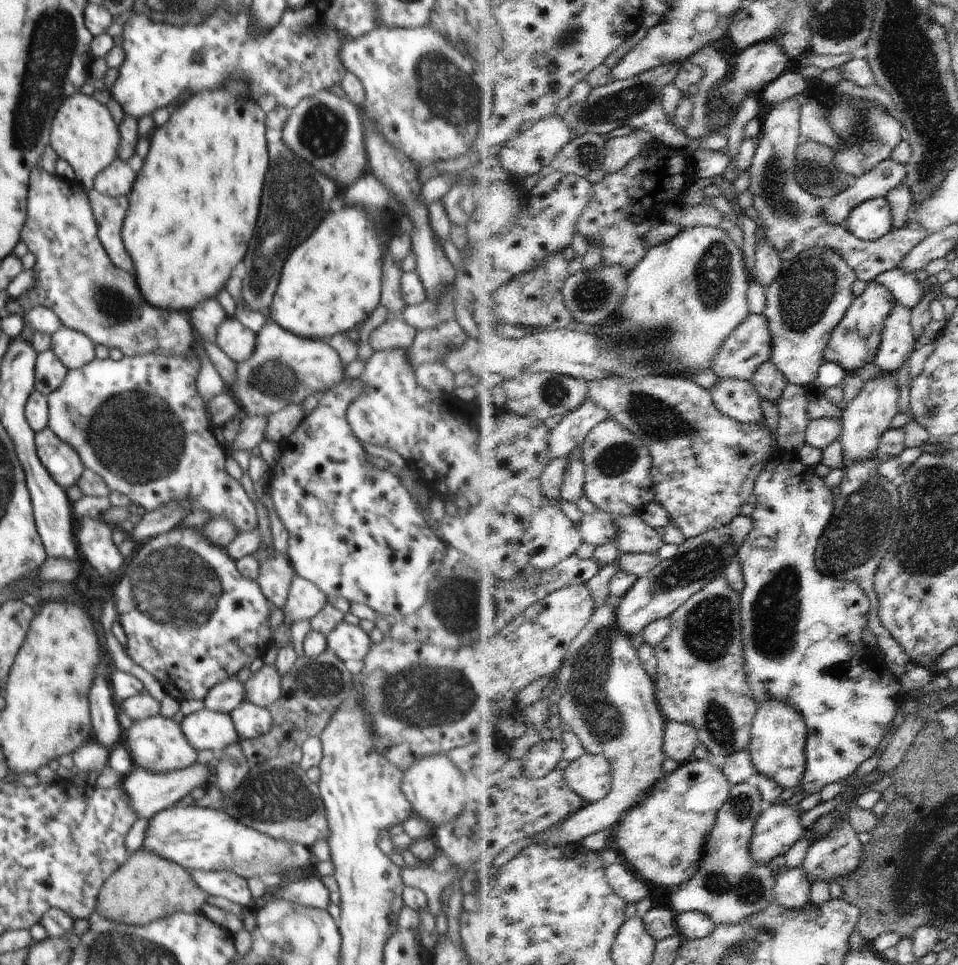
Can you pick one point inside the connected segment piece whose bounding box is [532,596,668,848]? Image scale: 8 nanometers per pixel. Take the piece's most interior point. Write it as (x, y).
(610, 701)

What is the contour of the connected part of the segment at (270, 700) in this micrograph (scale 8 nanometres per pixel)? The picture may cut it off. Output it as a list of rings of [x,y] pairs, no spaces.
[[[258,663],[252,676],[243,685],[243,700],[254,706],[270,706],[276,703],[282,694],[281,676],[274,664]]]

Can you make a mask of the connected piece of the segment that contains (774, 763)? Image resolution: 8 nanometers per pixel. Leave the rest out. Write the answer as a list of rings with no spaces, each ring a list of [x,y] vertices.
[[[780,700],[764,702],[759,706],[759,713],[756,715],[753,735],[749,749],[758,773],[774,778],[785,789],[794,789],[803,784],[808,770],[807,746],[810,729],[802,712]]]

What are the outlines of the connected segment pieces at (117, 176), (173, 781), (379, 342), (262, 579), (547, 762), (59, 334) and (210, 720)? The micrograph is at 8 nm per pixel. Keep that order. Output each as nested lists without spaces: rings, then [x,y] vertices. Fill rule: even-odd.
[[[120,158],[112,160],[94,179],[93,188],[110,197],[127,196],[136,182],[137,174]]]
[[[216,759],[208,764],[194,763],[192,766],[172,771],[171,773],[156,773],[144,768],[135,767],[128,776],[122,778],[119,783],[124,794],[128,796],[128,802],[137,818],[151,820],[161,810],[173,807],[194,788],[207,787],[208,778],[214,770]]]
[[[388,316],[386,322],[380,324],[370,334],[372,350],[388,350],[390,348],[408,348],[415,339],[417,330],[408,326],[401,316]]]
[[[274,552],[272,558],[259,561],[257,582],[262,594],[276,608],[282,609],[287,601],[290,586],[292,586],[294,568],[287,554]]]
[[[552,738],[552,740],[540,741],[522,758],[526,776],[538,779],[548,776],[564,760],[564,752],[566,745],[562,740]]]
[[[64,326],[51,334],[51,349],[69,369],[82,368],[94,359],[94,346],[86,334]]]
[[[206,708],[185,716],[181,729],[194,750],[212,750],[216,755],[240,741],[231,715]]]

